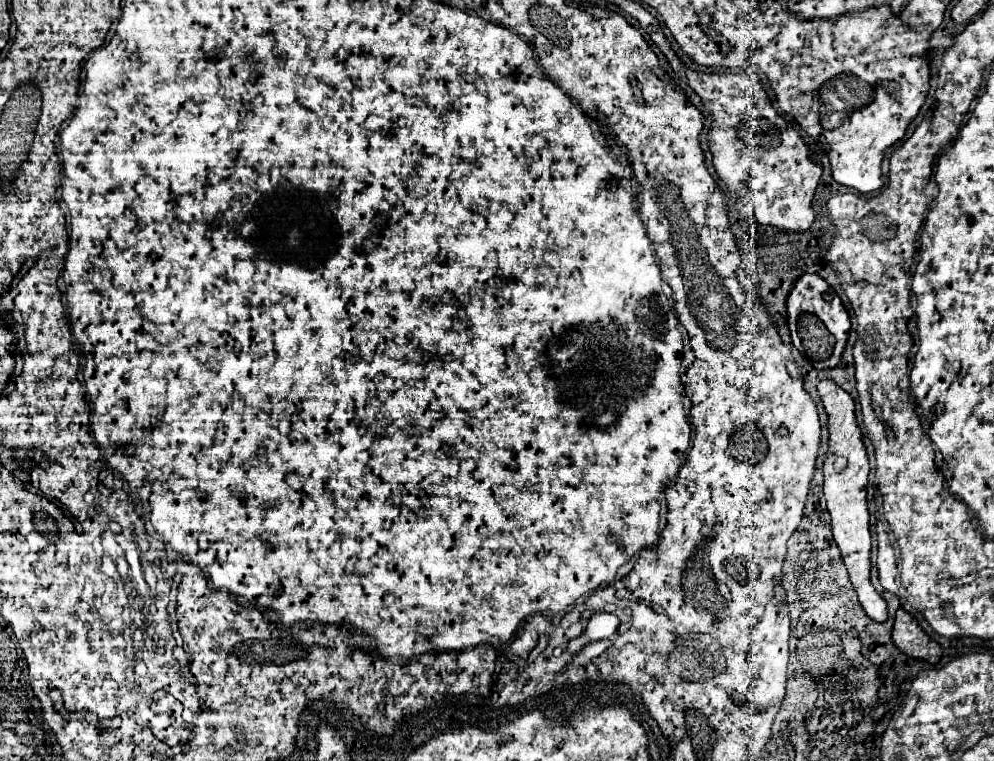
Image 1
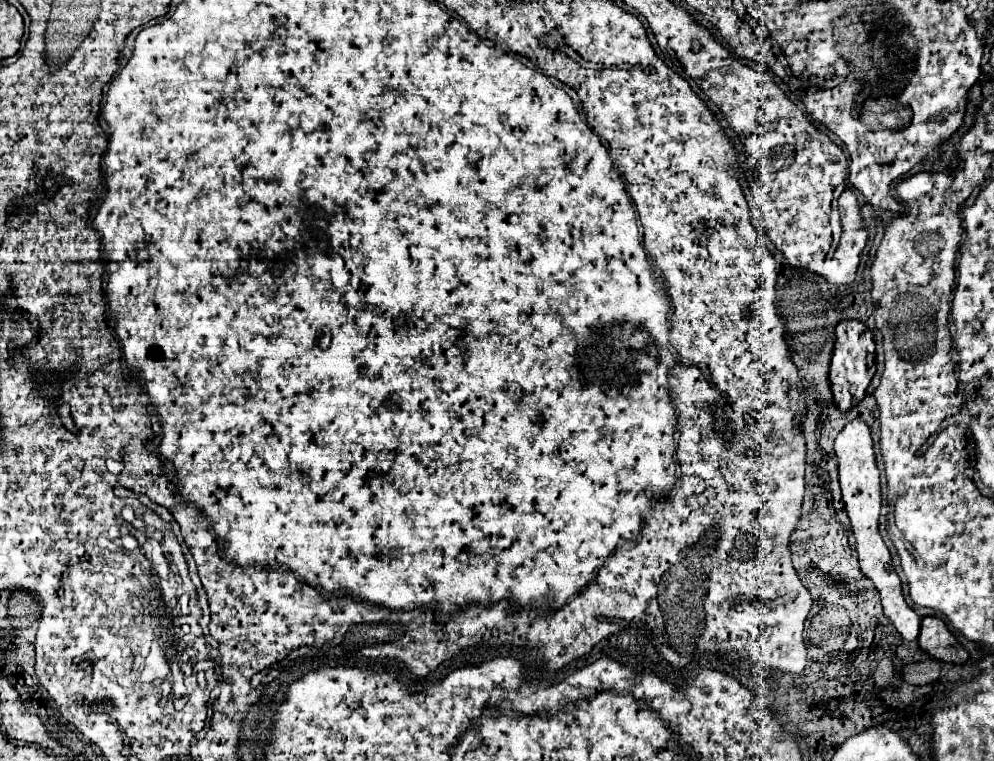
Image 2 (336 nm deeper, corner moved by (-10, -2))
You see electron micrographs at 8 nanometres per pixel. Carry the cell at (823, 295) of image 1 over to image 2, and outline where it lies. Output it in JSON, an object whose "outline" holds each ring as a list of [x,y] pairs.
{"outline":[[[841,320],[835,326],[835,350],[831,356],[831,370],[829,370],[829,384],[833,392],[833,400],[839,410],[849,410],[865,396],[865,388],[869,386],[875,368],[871,358],[875,356],[875,342],[871,330],[859,320]]]}

